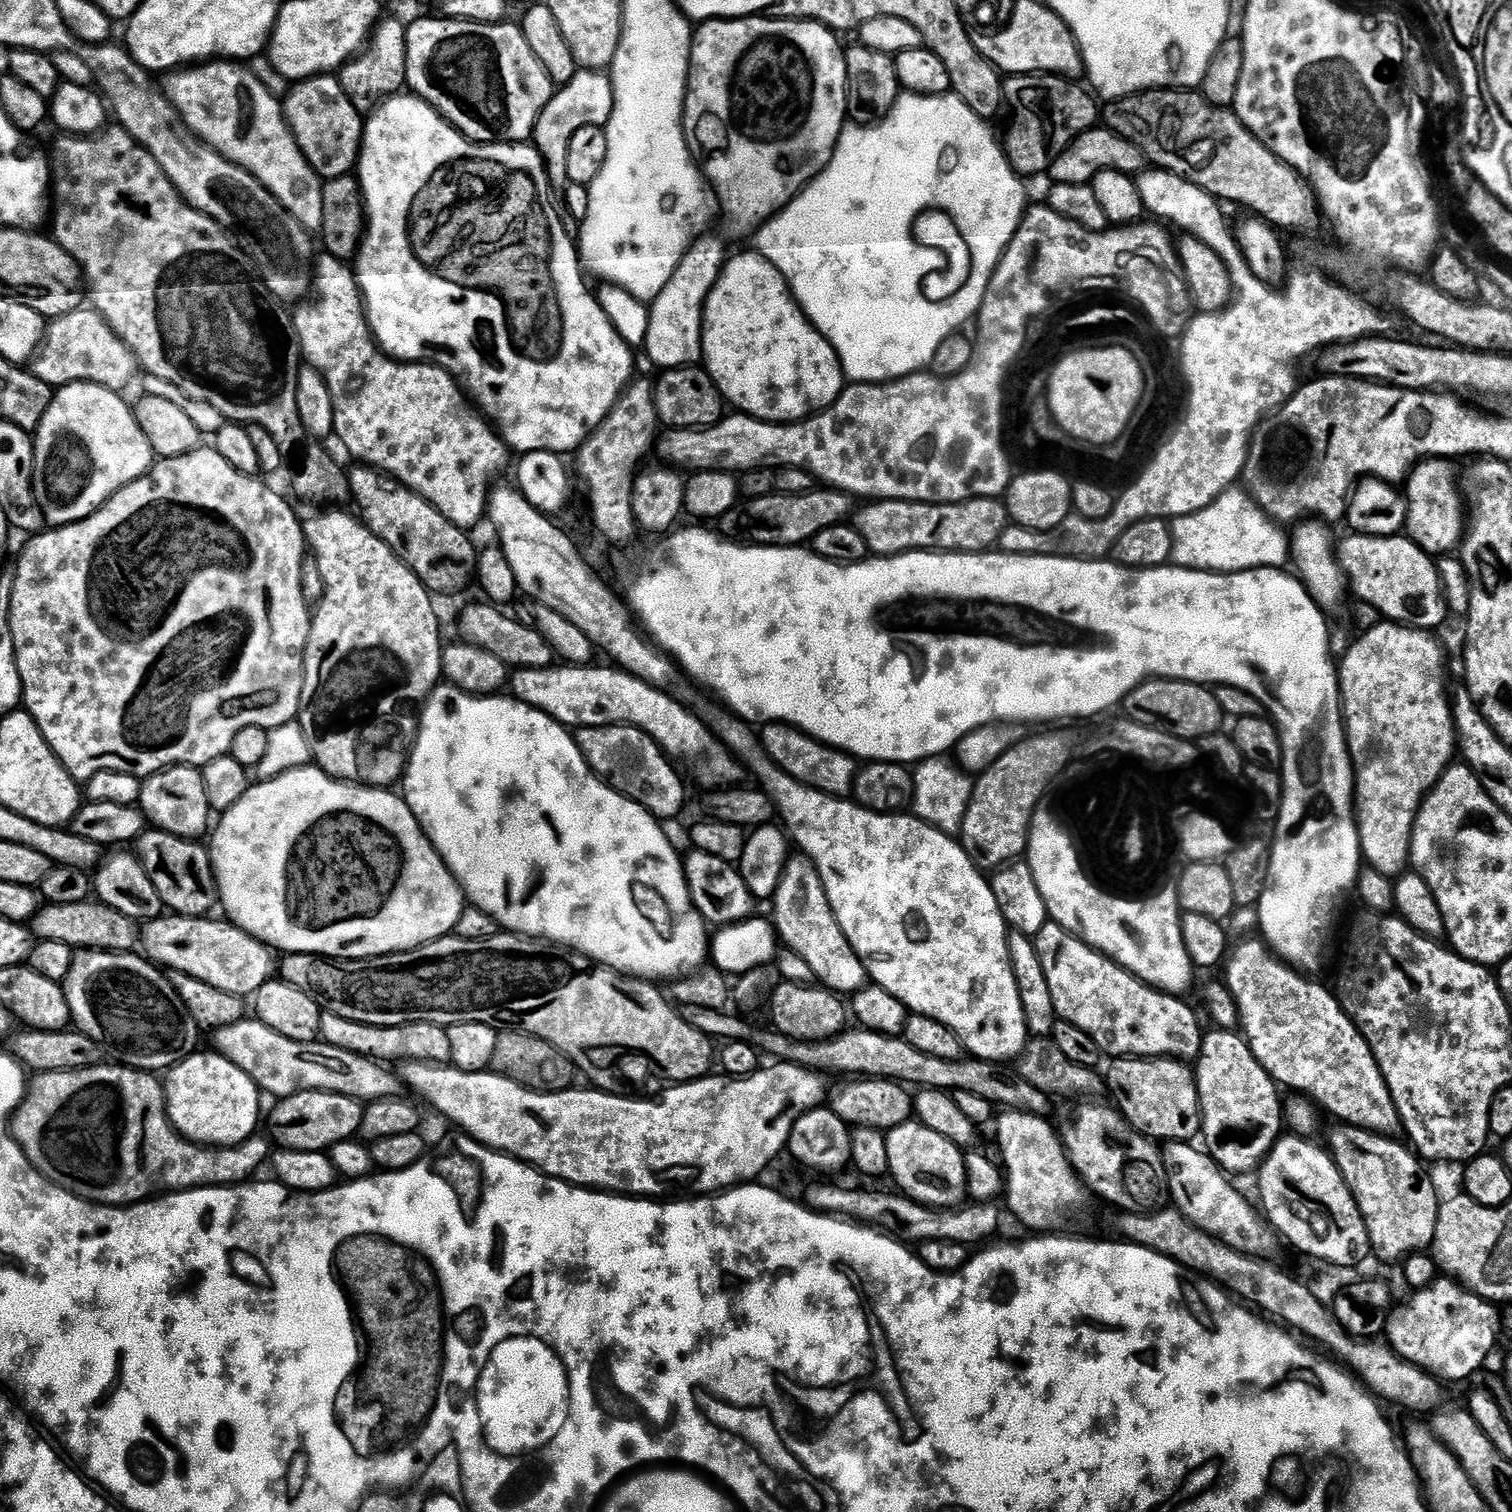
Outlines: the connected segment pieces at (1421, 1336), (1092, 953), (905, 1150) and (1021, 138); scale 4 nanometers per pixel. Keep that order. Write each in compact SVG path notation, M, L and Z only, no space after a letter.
M1451 1278L1437 1279L1431 1288L1424 1288L1415 1293L1416 1296L1405 1308L1399 1306L1391 1309L1388 1325L1383 1335L1386 1343L1392 1347L1406 1362L1418 1366L1441 1381L1468 1380L1488 1360L1488 1355L1496 1348L1496 1335L1502 1332L1502 1316L1495 1303L1483 1300L1475 1292L1461 1286Z
M1055 922L1044 924L1034 943L1057 1017L1086 1030L1109 1057L1175 1058L1185 1062L1199 1057L1200 1020L1179 995L1145 984Z
M909 1122L886 1133L890 1157L890 1176L896 1179L901 1193L930 1208L955 1210L969 1199L968 1165L965 1153L950 1138L934 1134L919 1122Z
M1047 74L1009 75L1004 80L1004 98L1007 111L1012 111L1012 121L1008 124L1008 133L1002 136L1002 147L1017 176L1029 178L1028 176L1036 176L1039 172L1041 174L1047 173L1054 158L1058 158L1058 154L1062 154L1062 150L1066 150L1070 141L1078 138L1078 134L1097 127L1102 116L1098 104L1096 108L1097 97L1083 83L1081 84L1062 76L1049 76Z

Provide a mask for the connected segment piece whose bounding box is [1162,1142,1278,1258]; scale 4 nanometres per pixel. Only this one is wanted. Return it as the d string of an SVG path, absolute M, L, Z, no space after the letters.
M1168 1142L1163 1145L1162 1155L1168 1175L1171 1203L1190 1223L1206 1230L1206 1234L1210 1234L1215 1240L1221 1240L1226 1246L1247 1256L1275 1257L1277 1233L1258 1211L1257 1205L1252 1205L1228 1181L1231 1179L1207 1151L1192 1147L1196 1146L1188 1142Z

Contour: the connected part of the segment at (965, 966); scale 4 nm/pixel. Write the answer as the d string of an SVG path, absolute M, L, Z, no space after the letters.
M700 700L694 705L694 711L703 720L704 725L711 730L713 736L740 761L741 765L747 771L748 768L752 771L753 778L757 780L753 781L771 798L775 815L778 817L779 823L786 829L791 843L793 845L800 844L799 851L807 856L818 870L818 874L822 878L822 886L826 890L826 898L834 910L834 918L838 918L838 926L842 926L842 934L846 934L850 946L867 968L871 983L875 987L884 988L890 994L894 994L894 998L898 998L898 1002L902 1002L908 1007L909 1013L934 1018L934 1022L942 1022L942 1026L954 1030L954 1034L958 1034L958 1038L964 1043L965 1049L977 1060L1012 1062L1012 1059L1015 1061L1024 1056L1030 1043L1030 1033L1022 1010L1022 998L1018 994L1018 982L1012 973L1012 963L1008 953L1010 929L1004 920L998 902L994 898L991 883L986 879L985 873L977 868L975 860L964 849L963 843L959 839L948 836L945 832L939 832L937 828L931 828L928 823L918 819L914 814L871 812L868 808L861 808L859 803L853 802L851 799L828 796L825 792L819 792L808 784L798 782L764 749L757 729L755 732L752 729L755 727L749 721L741 720L735 712L719 703L716 704L711 704L708 700Z

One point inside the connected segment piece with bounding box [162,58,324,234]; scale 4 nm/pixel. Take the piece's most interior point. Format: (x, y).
(225, 105)

